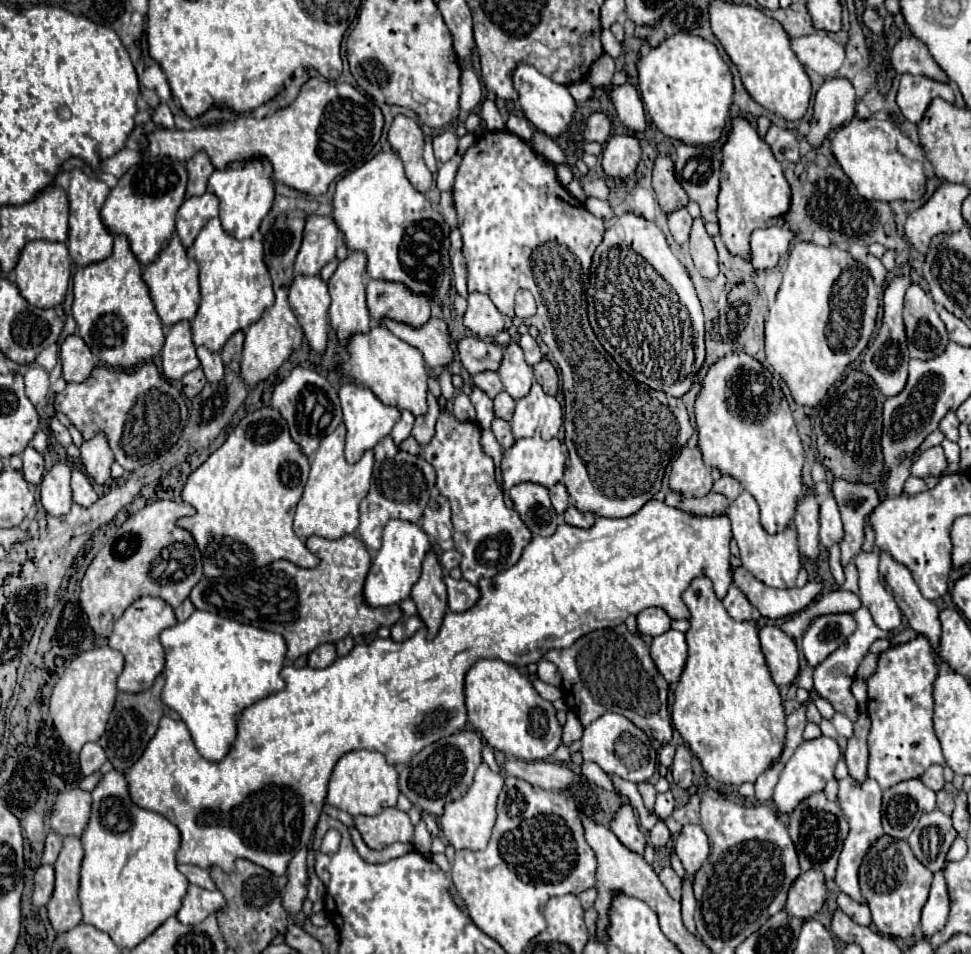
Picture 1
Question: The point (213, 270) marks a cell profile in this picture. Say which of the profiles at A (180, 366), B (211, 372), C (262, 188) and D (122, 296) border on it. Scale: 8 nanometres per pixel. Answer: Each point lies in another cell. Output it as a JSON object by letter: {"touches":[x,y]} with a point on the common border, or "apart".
{"A":{"touches":[192,335]},"B":{"touches":[208,348]},"C":{"touches":[230,233]},"D":"apart"}

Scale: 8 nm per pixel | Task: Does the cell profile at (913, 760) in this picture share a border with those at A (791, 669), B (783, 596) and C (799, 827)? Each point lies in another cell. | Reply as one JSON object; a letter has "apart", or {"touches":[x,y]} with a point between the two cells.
{"A":"apart","B":"apart","C":"apart"}

